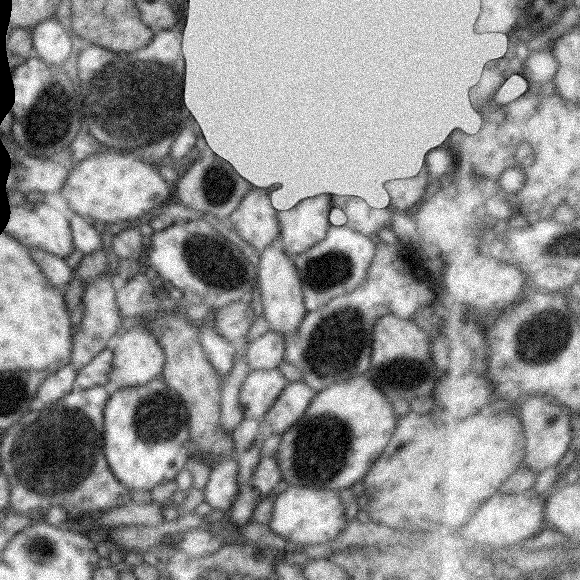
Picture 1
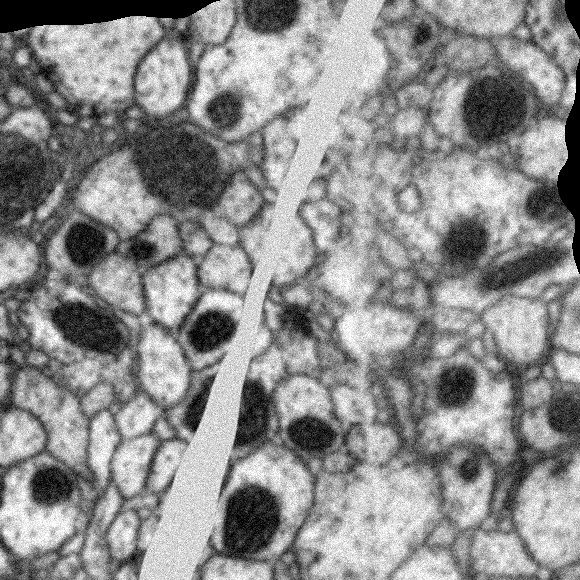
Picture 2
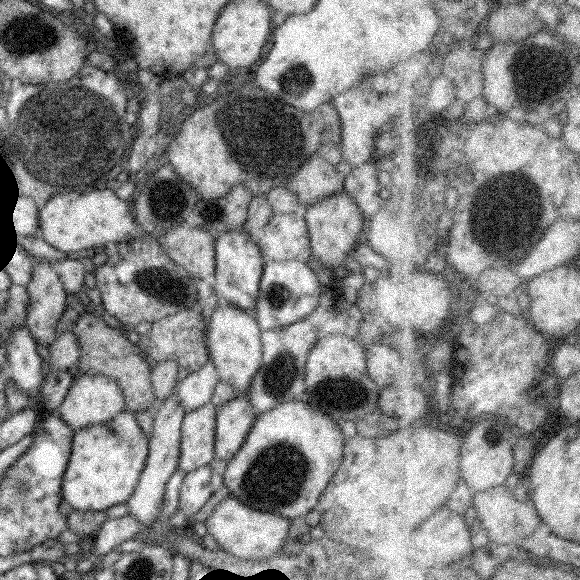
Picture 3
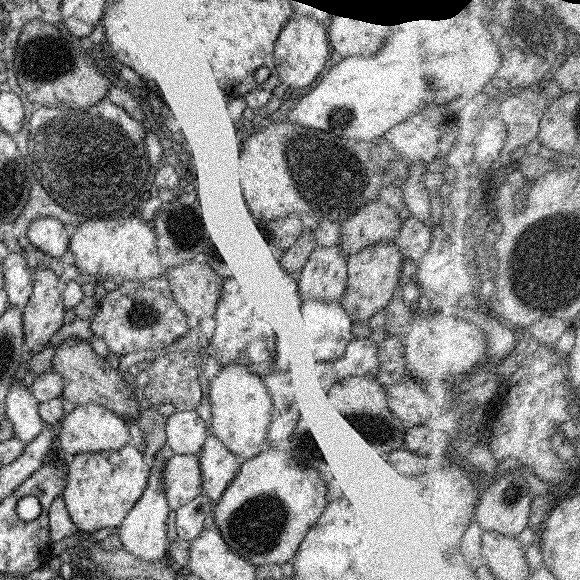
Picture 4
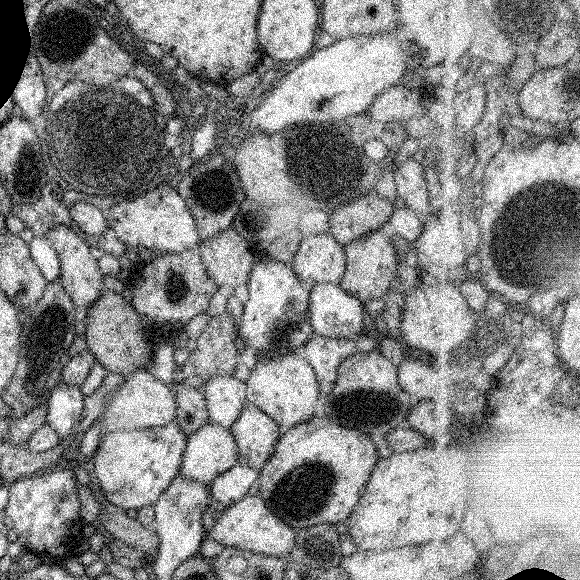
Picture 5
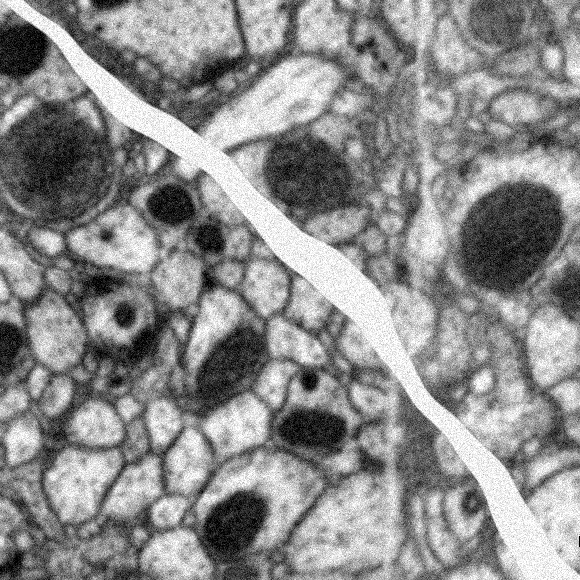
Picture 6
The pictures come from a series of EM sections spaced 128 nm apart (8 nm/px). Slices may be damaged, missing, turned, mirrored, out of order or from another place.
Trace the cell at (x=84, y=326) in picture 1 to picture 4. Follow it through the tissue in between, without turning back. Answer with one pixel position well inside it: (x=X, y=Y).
(x=43, y=317)

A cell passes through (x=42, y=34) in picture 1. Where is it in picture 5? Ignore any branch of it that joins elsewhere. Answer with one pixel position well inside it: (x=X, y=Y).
(x=29, y=94)

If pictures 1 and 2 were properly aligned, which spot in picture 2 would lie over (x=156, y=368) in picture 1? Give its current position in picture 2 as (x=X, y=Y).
(x=38, y=436)

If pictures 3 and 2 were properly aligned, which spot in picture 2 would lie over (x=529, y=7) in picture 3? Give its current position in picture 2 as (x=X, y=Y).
(x=476, y=44)

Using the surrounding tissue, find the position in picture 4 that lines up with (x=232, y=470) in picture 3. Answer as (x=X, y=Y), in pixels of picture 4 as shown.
(x=221, y=508)

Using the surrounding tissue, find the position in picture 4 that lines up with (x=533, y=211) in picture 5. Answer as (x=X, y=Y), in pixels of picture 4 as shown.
(x=546, y=244)

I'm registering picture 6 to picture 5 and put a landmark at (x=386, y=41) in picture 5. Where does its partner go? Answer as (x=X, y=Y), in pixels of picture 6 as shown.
(x=356, y=44)

